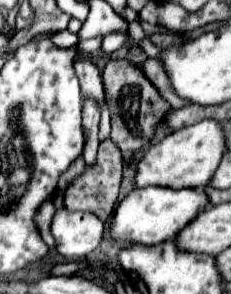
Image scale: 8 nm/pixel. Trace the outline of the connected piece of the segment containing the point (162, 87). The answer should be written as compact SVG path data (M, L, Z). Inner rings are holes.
M147 60L141 68L143 68L143 72L147 74L147 78L151 78L151 82L159 88L159 92L163 94L163 98L167 98L167 102L173 108L183 108L183 106L191 104L189 100L177 96L173 84L171 84L171 78L167 76L167 70L165 70L163 62L159 62L159 60Z

